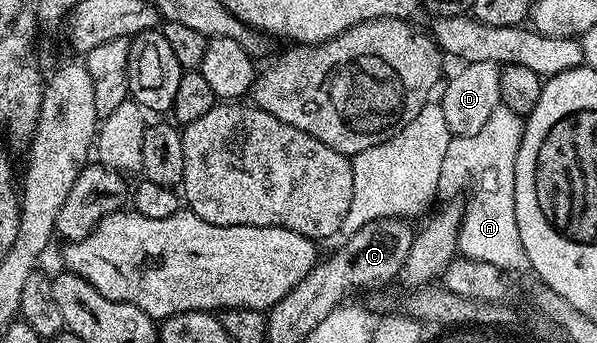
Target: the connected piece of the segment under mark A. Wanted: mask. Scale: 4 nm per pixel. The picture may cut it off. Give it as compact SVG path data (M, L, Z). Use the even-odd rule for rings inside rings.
M501 105L490 113L486 125L482 125L478 133L455 136L446 149L446 158L442 160L439 194L452 201L459 191L468 187L468 203L463 204L464 220L460 223L459 254L466 259L494 265L505 273L529 270L514 213L514 165L523 132L521 115Z

